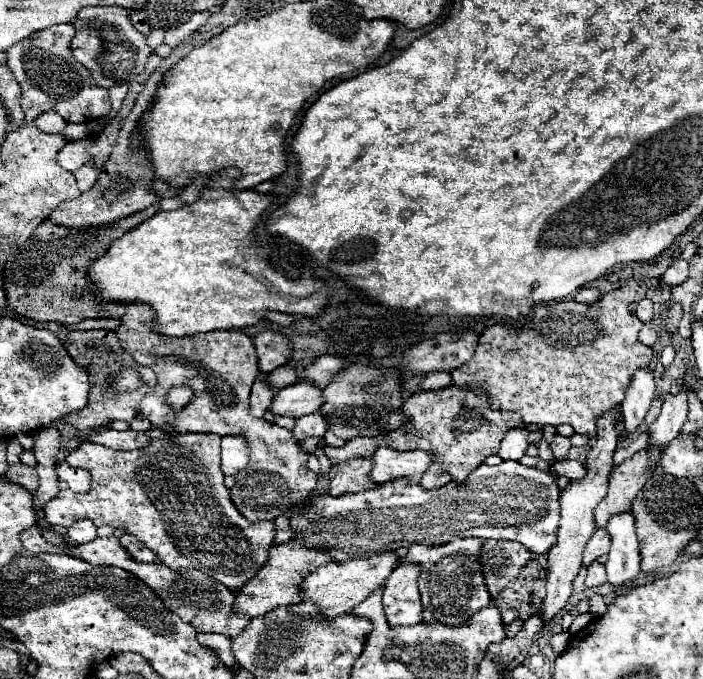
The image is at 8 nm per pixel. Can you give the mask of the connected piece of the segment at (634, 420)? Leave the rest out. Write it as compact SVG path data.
M638 368L632 376L626 398L620 406L622 416L624 416L624 424L626 424L624 436L630 436L642 424L642 420L644 420L644 416L650 410L650 404L654 400L654 392L656 392L656 384L654 384L652 370Z

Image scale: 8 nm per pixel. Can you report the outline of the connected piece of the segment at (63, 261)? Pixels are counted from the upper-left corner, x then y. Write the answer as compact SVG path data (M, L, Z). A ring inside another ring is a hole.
M158 202L144 212L128 216L116 224L80 230L56 226L50 220L44 220L32 232L30 240L26 240L26 244L20 246L4 264L4 290L8 308L18 316L32 318L36 322L54 320L62 324L78 324L82 320L94 318L94 314L82 314L86 310L98 312L96 318L120 318L126 312L126 304L94 304L94 286L86 278L86 268L90 268L90 264L108 250L112 240L120 238L124 232L132 230L156 212Z

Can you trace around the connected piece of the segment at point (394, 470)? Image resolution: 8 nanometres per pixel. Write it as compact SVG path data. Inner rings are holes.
M378 448L378 452L372 456L370 478L376 484L400 478L406 478L408 484L418 484L430 464L432 464L432 452L422 450L398 452L392 448Z

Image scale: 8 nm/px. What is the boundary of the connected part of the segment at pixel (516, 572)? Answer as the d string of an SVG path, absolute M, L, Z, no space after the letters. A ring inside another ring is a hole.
M484 540L480 564L484 582L492 598L496 598L506 584L518 580L522 568L532 560L532 554L518 542L510 540Z

